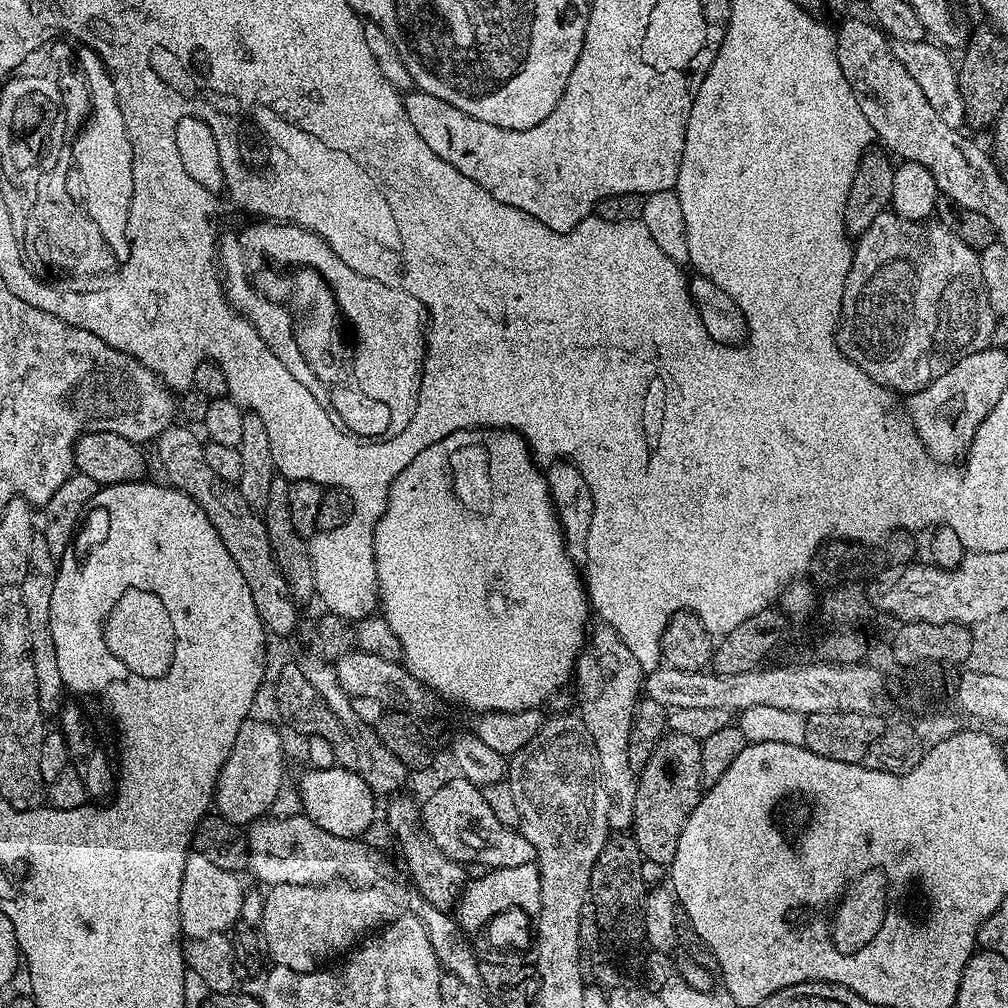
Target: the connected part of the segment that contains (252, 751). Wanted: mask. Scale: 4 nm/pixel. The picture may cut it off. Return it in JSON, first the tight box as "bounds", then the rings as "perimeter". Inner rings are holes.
{"bounds":[214,719,284,826],"perimeter":[[[256,719],[245,720],[238,730],[238,738],[234,738],[234,750],[230,750],[230,758],[226,758],[218,774],[214,797],[215,811],[232,824],[241,826],[267,817],[284,784],[284,740],[274,725]]]}

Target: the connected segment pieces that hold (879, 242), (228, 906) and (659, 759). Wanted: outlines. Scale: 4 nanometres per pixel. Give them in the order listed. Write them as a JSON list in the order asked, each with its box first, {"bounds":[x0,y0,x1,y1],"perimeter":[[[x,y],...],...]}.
[{"bounds":[836,210,998,393],"perimeter":[[[891,210],[880,212],[878,218],[874,218],[874,222],[870,222],[867,230],[855,241],[852,249],[852,269],[846,278],[846,286],[842,294],[836,341],[840,344],[843,355],[852,357],[857,363],[863,364],[864,368],[876,377],[876,380],[884,381],[884,384],[896,384],[897,388],[907,388],[910,393],[918,392],[930,382],[942,378],[942,374],[946,374],[946,370],[953,368],[962,358],[989,347],[993,343],[992,335],[995,334],[996,328],[998,329],[998,321],[990,310],[990,302],[982,282],[979,251],[966,246],[962,238],[954,238],[954,234],[950,234],[950,230],[946,230],[946,226],[942,226],[935,219],[907,220]]]},{"bounds":[178,852,245,940],"perimeter":[[[192,852],[186,858],[186,866],[182,870],[182,890],[178,898],[178,910],[180,911],[180,930],[185,937],[197,940],[206,938],[210,934],[219,932],[227,933],[235,929],[240,920],[240,911],[244,901],[245,885],[240,885],[241,877],[230,870],[222,870],[222,866],[214,866],[214,862],[209,862],[207,858],[202,858],[202,854]]]},{"bounds":[630,731,702,865],"perimeter":[[[669,731],[654,746],[651,764],[644,772],[640,792],[634,800],[630,834],[636,839],[641,857],[652,864],[671,865],[678,850],[678,838],[702,795],[702,754],[700,741]]]}]

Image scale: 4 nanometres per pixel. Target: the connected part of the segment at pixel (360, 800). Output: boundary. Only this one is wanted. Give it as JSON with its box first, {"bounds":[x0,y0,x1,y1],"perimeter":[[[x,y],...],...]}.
{"bounds":[300,766,378,840],"perimeter":[[[335,766],[330,769],[305,767],[300,776],[300,804],[303,815],[310,822],[322,827],[327,833],[336,834],[340,838],[354,840],[363,837],[363,832],[376,820],[376,804],[378,798],[362,782],[362,778],[351,768]]]}

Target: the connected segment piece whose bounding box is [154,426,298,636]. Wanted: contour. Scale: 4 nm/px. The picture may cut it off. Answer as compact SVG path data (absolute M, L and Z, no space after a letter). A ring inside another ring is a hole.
M173 426L154 441L156 456L168 475L167 483L179 492L185 492L194 502L198 502L198 506L202 506L202 514L210 518L210 526L218 530L222 546L230 550L234 566L238 566L242 578L246 580L246 586L250 586L249 601L255 608L255 619L261 625L264 623L263 627L269 633L272 631L276 636L288 636L296 628L298 604L288 592L286 578L282 578L282 570L278 570L261 513L251 508L246 498L242 498L239 487L226 483L222 478L218 478L218 474L214 474L214 470L210 470L206 462L204 444L201 437L197 436L188 428Z

